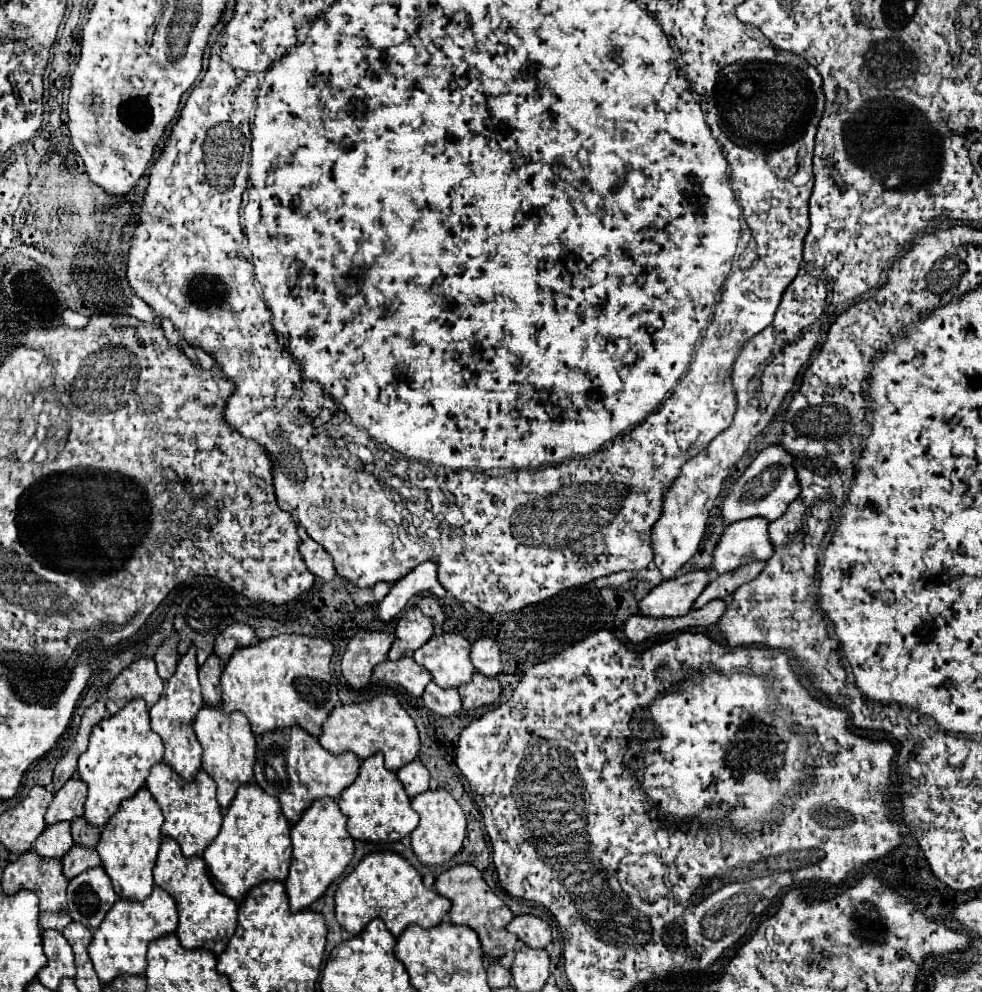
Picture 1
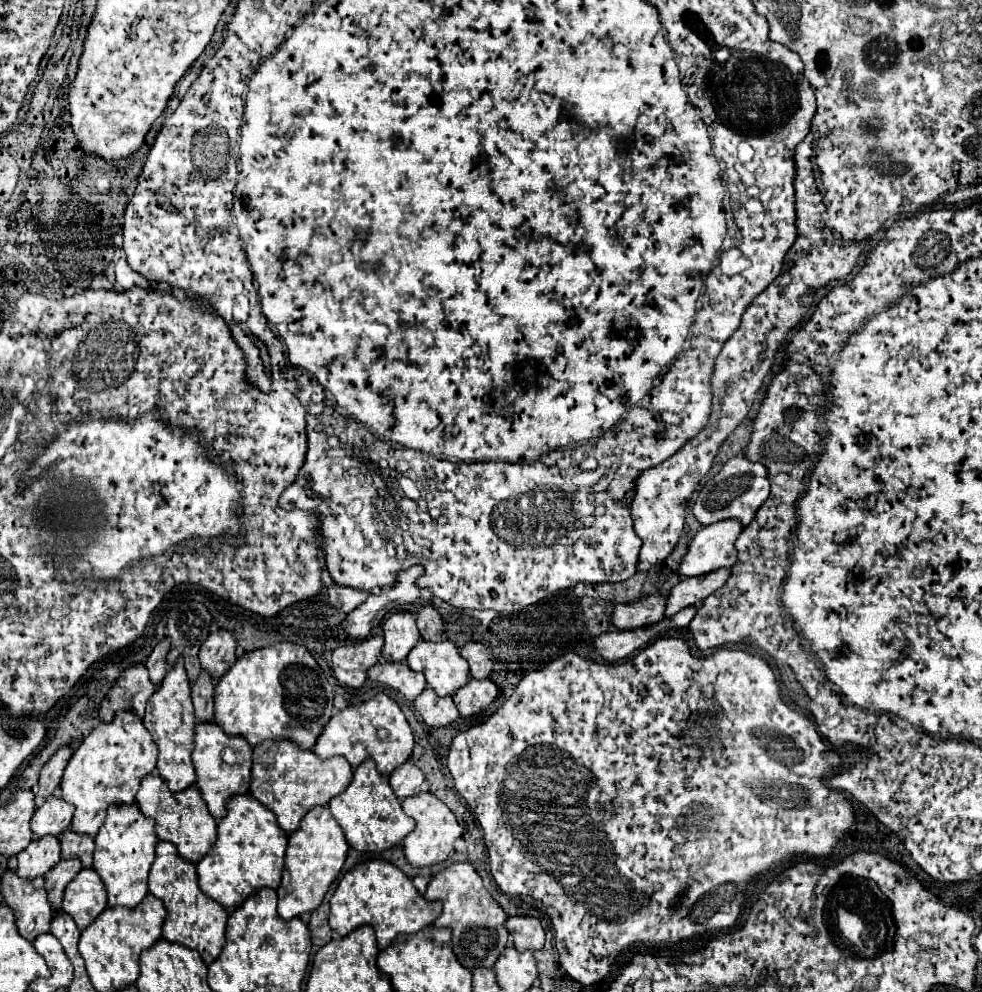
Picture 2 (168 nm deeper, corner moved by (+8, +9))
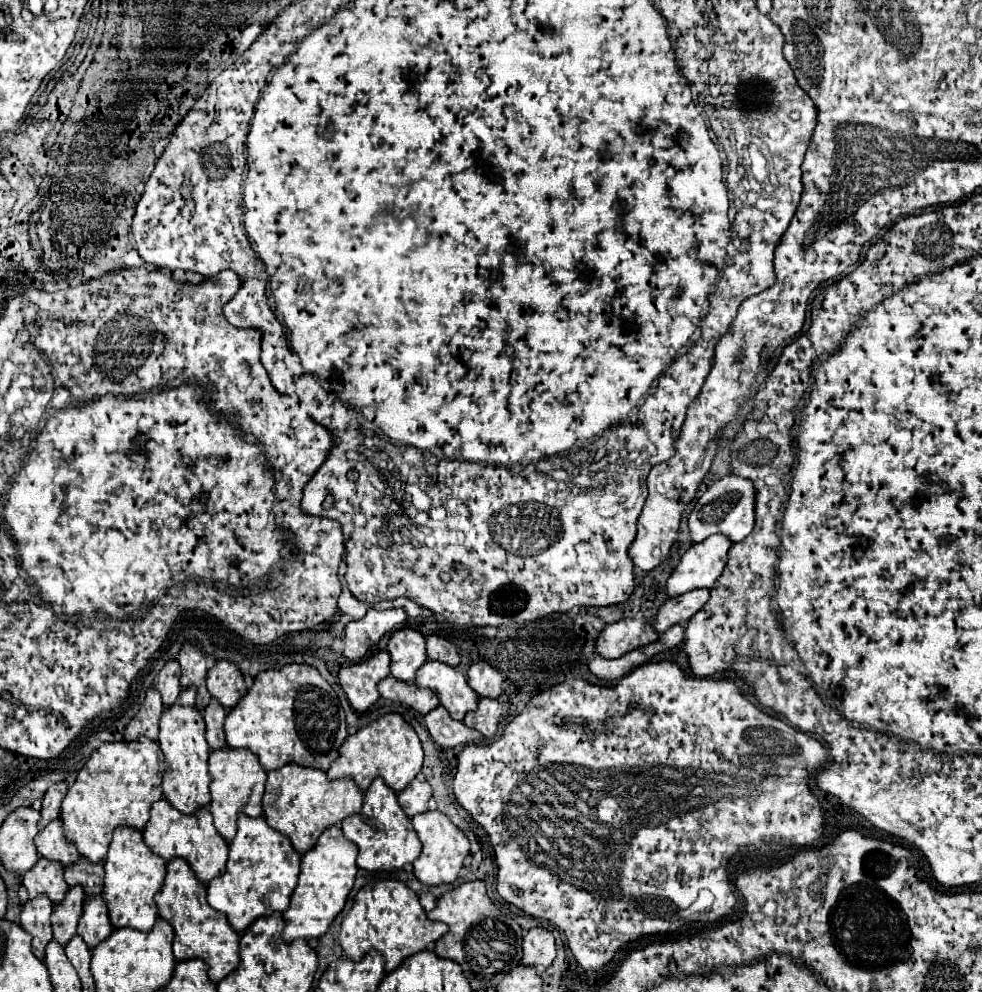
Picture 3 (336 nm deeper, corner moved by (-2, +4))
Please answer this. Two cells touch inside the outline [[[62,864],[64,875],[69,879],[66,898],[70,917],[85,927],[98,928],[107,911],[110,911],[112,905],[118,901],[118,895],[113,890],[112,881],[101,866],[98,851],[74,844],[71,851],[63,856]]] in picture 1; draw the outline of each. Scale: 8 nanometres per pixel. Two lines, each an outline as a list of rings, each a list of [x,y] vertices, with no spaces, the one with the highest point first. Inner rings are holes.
[[[74,846],[68,854],[63,856],[63,871],[66,878],[72,880],[76,875],[93,867],[101,866],[101,859],[98,851],[87,847]]]
[[[102,866],[93,867],[69,880],[66,890],[68,913],[73,921],[96,929],[118,895]]]

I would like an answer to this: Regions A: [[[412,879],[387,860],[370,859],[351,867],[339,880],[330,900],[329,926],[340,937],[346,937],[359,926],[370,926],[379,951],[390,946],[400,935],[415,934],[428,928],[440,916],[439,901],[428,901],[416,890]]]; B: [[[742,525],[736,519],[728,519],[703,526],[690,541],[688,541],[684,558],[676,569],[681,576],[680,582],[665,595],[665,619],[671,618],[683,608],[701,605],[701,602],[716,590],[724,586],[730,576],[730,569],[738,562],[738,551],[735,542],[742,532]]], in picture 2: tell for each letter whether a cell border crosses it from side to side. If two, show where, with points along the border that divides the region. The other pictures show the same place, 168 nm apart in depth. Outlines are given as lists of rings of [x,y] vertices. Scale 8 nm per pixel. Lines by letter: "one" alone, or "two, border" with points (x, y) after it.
A: one
B: two, border (729, 569), (722, 567), (701, 575), (682, 578)

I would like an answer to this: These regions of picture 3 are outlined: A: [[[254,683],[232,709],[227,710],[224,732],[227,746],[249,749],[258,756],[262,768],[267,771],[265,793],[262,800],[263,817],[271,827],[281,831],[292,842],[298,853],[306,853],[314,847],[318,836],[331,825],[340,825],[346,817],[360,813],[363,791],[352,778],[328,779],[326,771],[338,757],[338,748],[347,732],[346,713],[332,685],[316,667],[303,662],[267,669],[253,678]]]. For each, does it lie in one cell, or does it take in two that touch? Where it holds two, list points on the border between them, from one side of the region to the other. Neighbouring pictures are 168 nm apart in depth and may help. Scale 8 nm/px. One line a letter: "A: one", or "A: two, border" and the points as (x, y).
A: two, border (267, 772), (286, 762), (292, 761), (301, 763), (304, 766), (314, 766), (325, 772)

